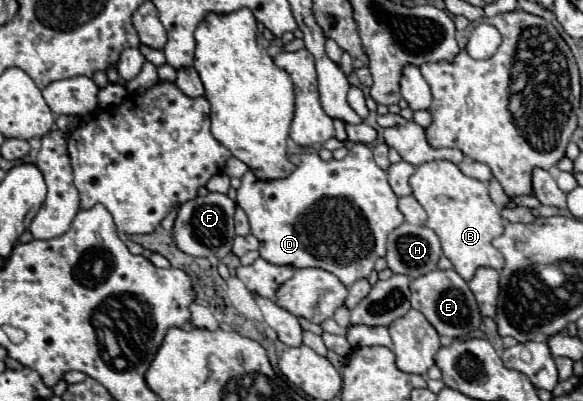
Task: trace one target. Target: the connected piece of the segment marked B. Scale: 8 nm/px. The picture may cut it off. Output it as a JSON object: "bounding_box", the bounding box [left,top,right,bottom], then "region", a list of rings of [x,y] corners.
{"bounding_box":[409,161,505,281],"region":[[[431,161],[415,169],[409,185],[413,197],[427,211],[427,227],[441,239],[443,255],[465,281],[469,281],[479,267],[493,267],[499,271],[505,265],[501,251],[491,245],[491,241],[503,233],[503,219],[499,207],[491,201],[485,183],[463,175],[451,161]]]}

